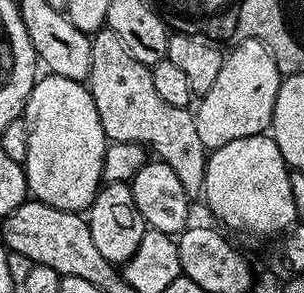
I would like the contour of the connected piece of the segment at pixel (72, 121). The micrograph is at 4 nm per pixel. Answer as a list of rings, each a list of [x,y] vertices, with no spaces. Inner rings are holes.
[[[48,73],[37,80],[24,104],[22,120],[26,123],[26,159],[22,162],[28,180],[28,192],[35,200],[62,211],[83,214],[102,188],[104,176],[104,151],[106,138],[102,131],[102,119],[98,119],[98,107],[94,107],[92,93],[87,84],[74,79],[62,79]]]

